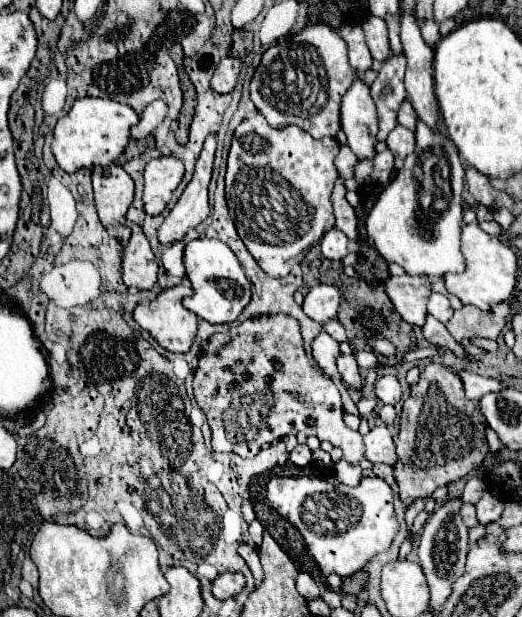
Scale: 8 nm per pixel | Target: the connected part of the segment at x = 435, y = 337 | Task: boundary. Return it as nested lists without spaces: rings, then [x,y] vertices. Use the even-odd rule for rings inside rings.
[[[431,314],[427,316],[427,320],[425,320],[425,326],[423,326],[423,334],[425,334],[425,338],[433,344],[433,346],[445,346],[447,350],[451,350],[451,352],[455,352],[457,356],[461,356],[461,358],[465,358],[467,354],[465,354],[465,350],[463,350],[463,346],[461,344],[457,344],[453,338],[451,338],[451,334],[447,332],[447,328],[445,328],[445,324],[441,324],[437,318],[433,318]]]

